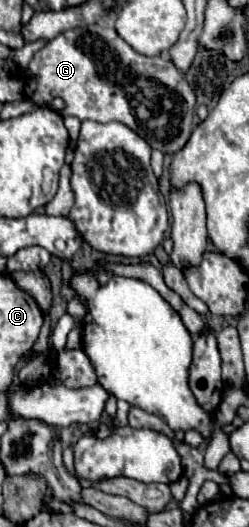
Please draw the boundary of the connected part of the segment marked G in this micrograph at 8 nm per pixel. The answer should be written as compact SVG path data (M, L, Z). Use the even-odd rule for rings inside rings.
M83 24L75 30L67 30L47 42L31 60L27 70L25 92L31 100L47 106L55 96L65 100L65 110L61 114L77 116L79 120L95 122L123 122L135 130L141 138L149 142L151 148L167 152L177 152L185 146L195 116L195 92L185 82L185 78L175 70L171 60L165 56L143 56L135 52L113 26L107 24Z

